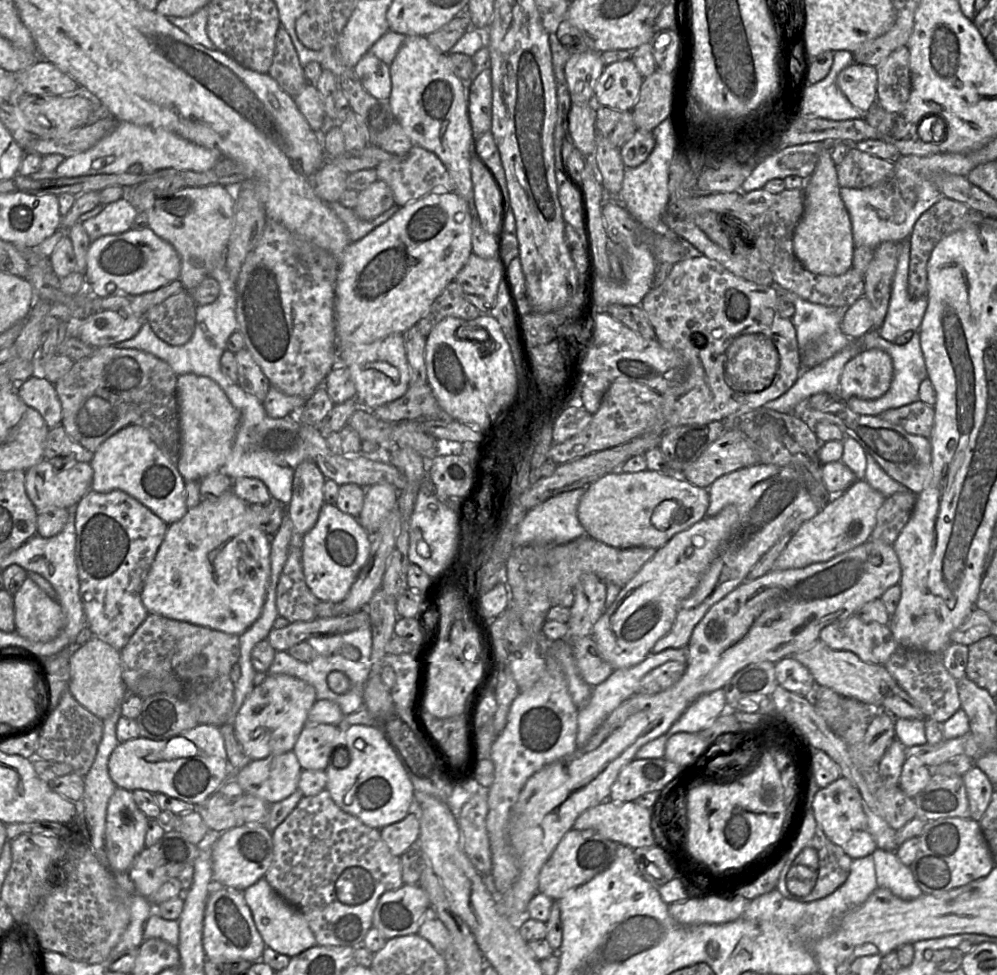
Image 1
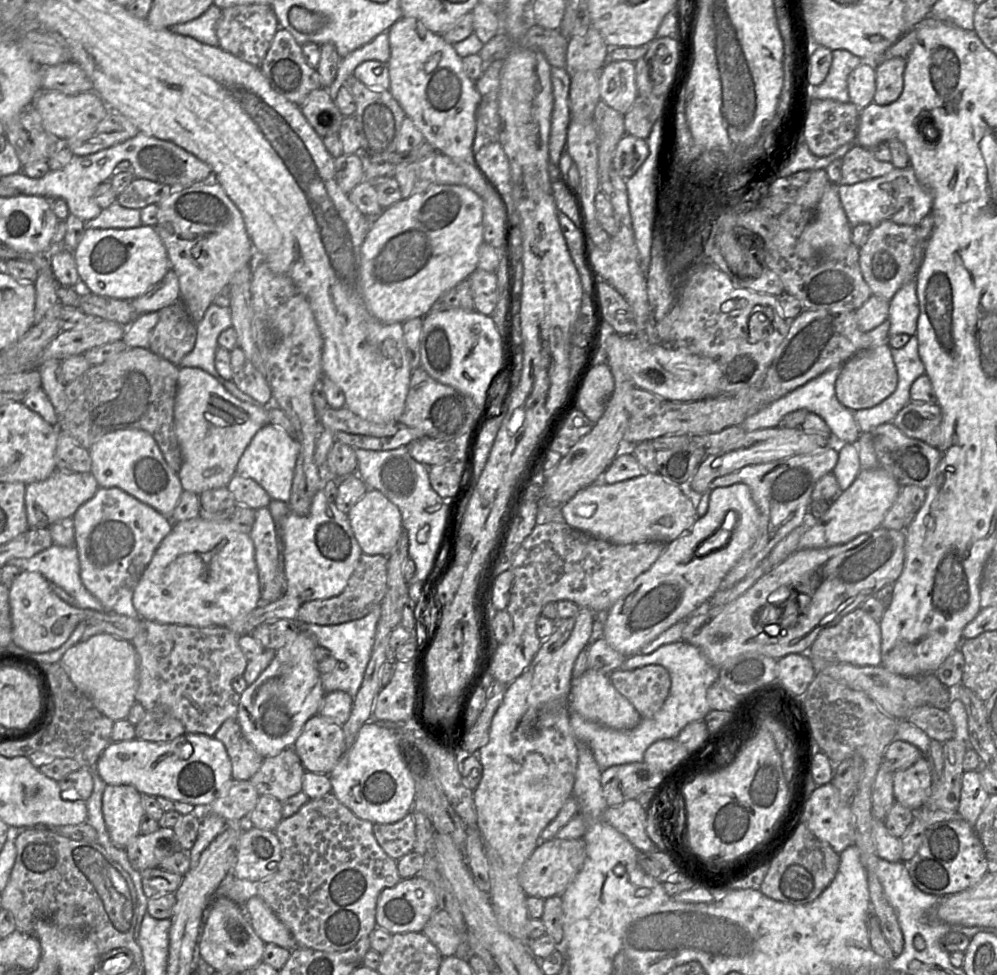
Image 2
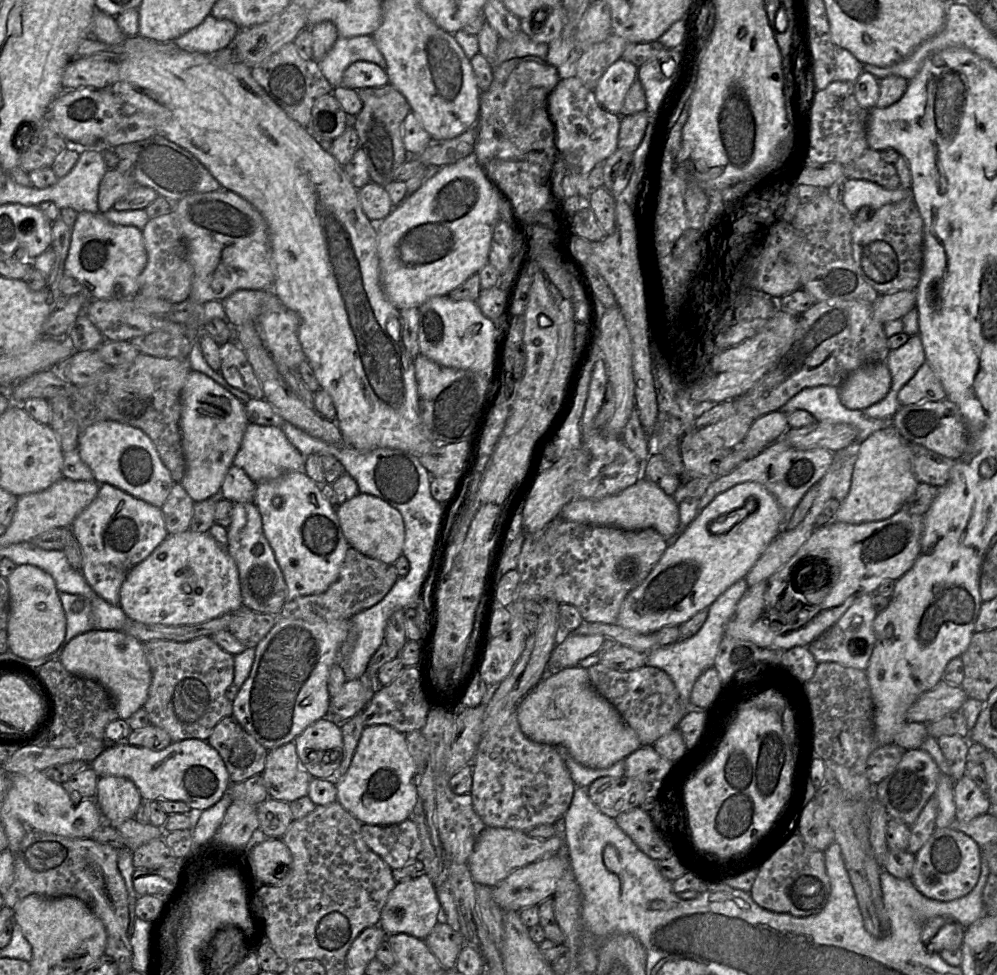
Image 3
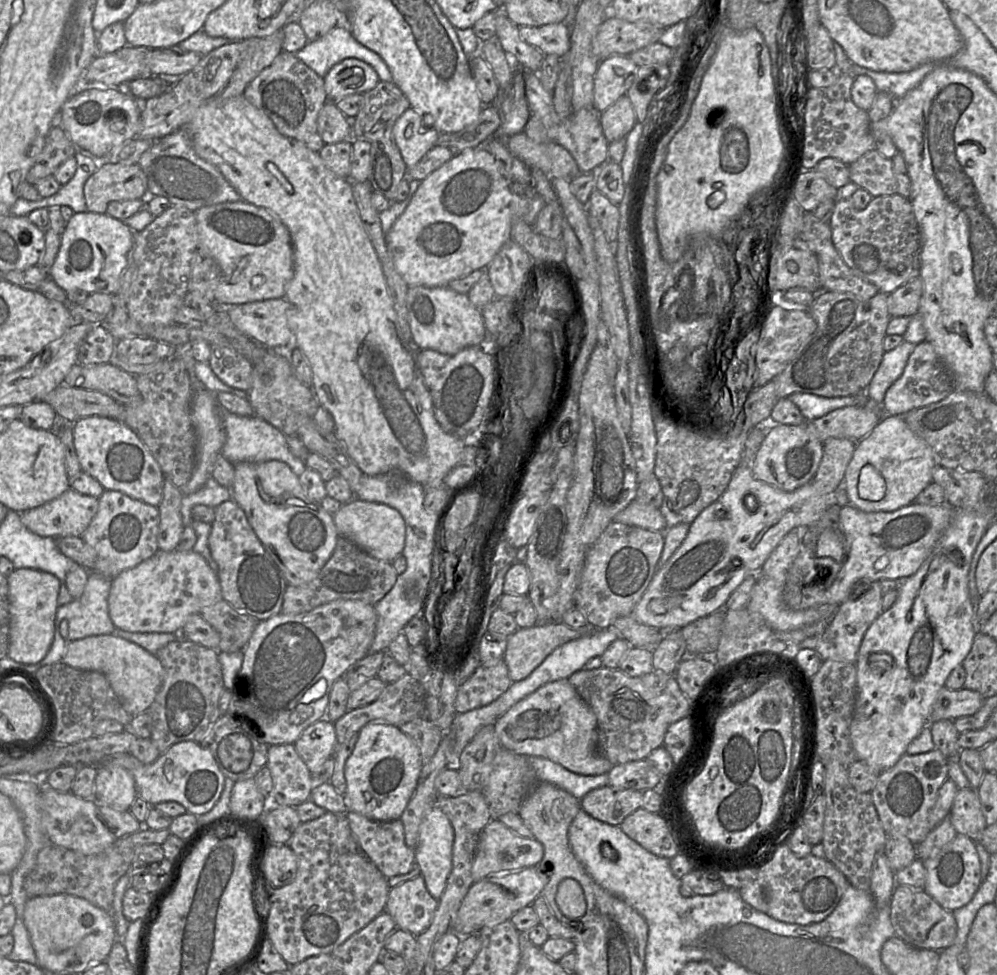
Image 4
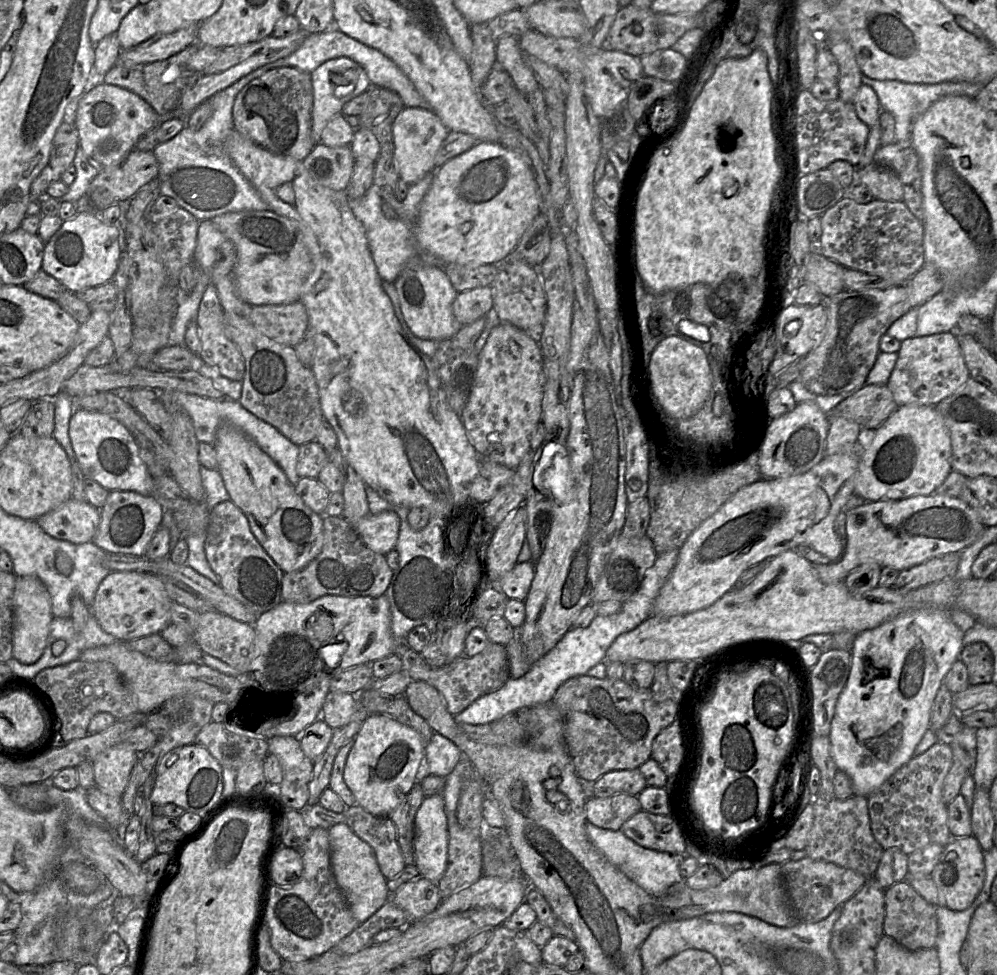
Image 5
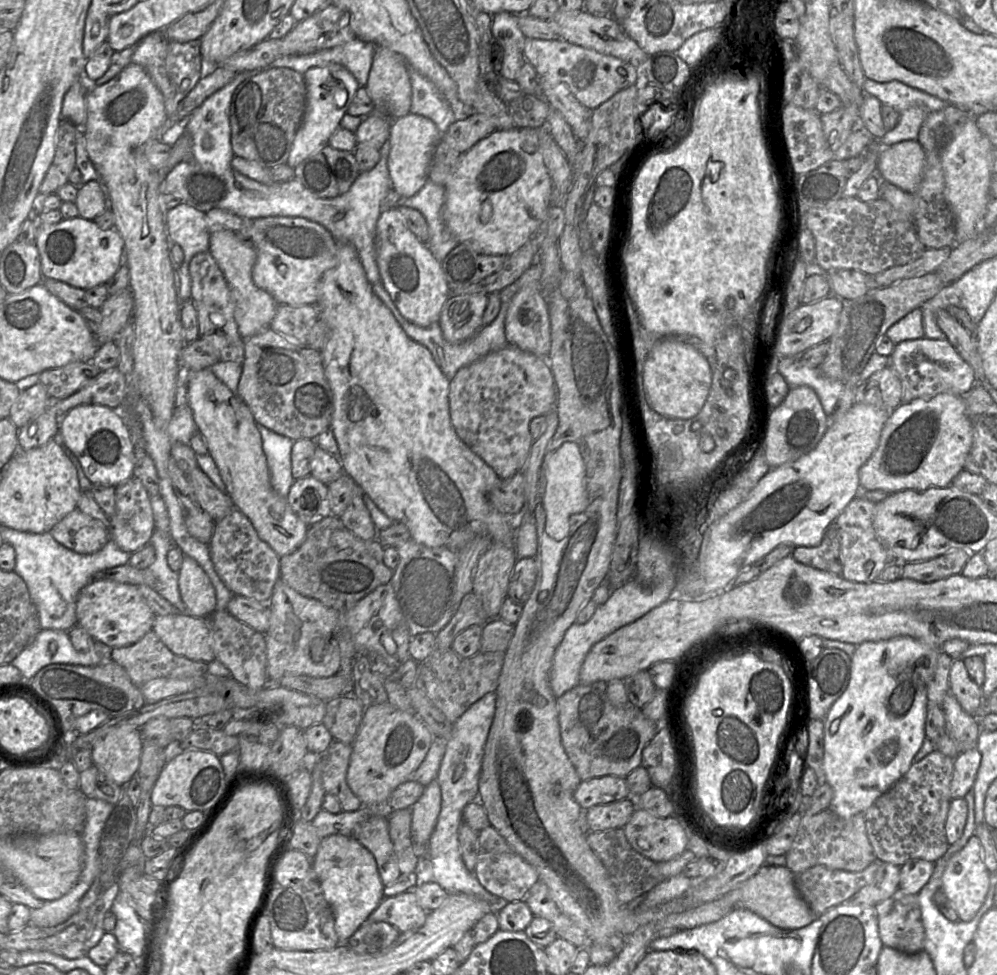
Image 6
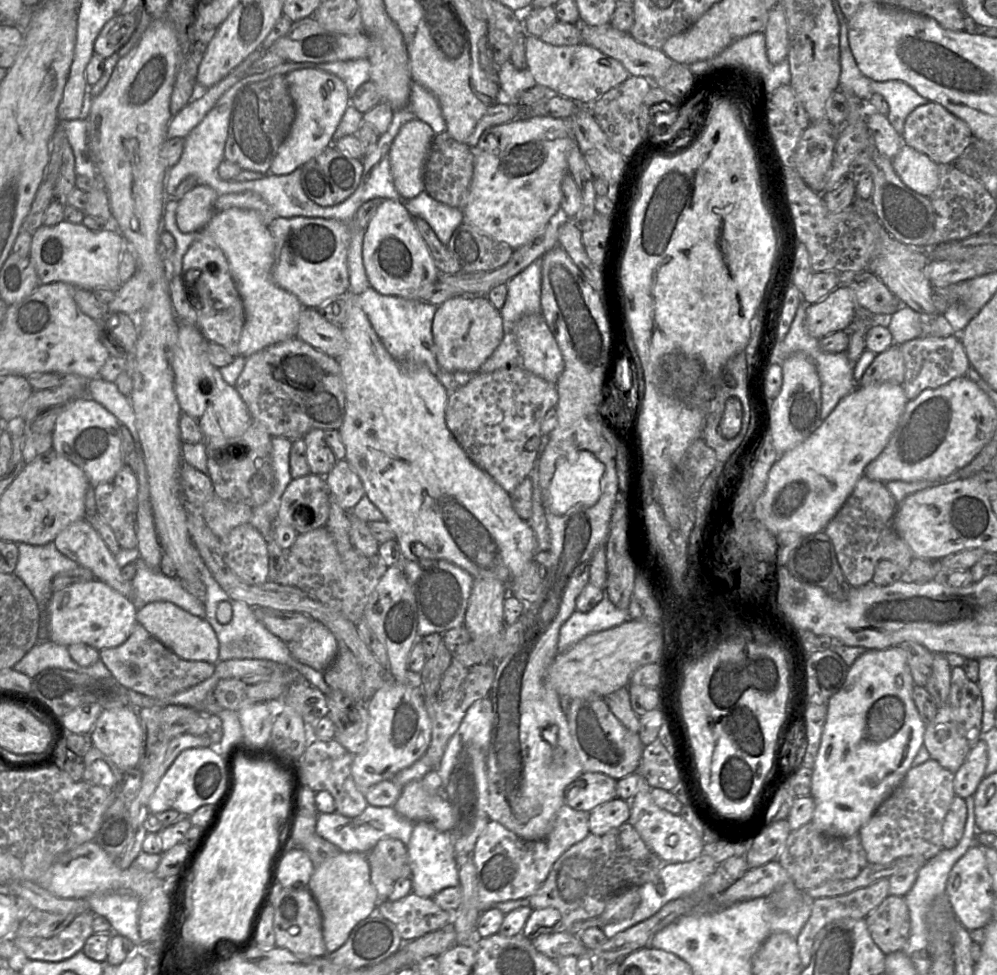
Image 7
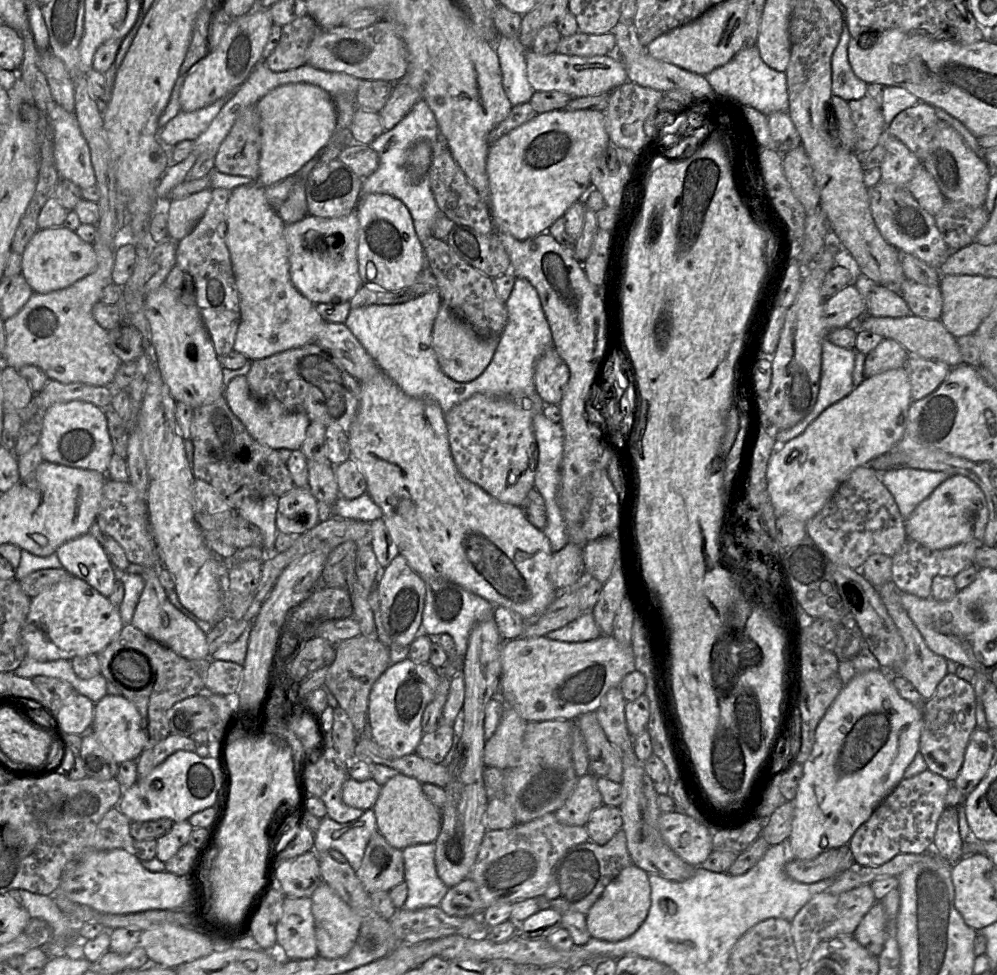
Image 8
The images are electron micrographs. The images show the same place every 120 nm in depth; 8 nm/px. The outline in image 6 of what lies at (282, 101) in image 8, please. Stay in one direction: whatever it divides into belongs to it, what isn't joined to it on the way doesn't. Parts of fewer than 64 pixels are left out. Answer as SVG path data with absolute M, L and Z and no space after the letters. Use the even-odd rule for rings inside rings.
M328 64L308 69L303 74L306 85L306 104L286 165L297 167L303 160L328 145L329 138L340 126L353 98L360 87L352 73L340 64Z

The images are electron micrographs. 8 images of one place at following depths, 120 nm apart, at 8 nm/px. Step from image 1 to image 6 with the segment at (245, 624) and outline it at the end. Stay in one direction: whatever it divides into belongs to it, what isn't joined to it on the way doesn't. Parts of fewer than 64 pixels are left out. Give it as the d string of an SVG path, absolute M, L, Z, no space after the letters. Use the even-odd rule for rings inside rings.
M93 580L79 593L76 601L77 624L95 641L111 648L124 647L138 642L152 631L156 615L150 609L136 585L111 580Z

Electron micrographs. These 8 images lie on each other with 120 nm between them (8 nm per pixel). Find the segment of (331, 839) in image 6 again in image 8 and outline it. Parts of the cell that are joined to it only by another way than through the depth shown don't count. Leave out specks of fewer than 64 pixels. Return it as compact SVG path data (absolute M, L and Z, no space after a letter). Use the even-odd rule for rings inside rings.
M325 882L311 895L318 955L336 959L346 955L354 946L362 919Z

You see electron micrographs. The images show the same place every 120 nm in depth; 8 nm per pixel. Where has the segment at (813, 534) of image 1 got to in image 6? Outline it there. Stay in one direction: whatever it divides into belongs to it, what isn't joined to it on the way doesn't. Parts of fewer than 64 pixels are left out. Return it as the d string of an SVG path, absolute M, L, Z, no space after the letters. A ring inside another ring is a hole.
M940 393L931 398L902 402L890 415L882 429L878 446L859 471L862 490L884 490L890 494L902 490L924 491L944 488L964 469L972 445L972 428L965 412L963 395Z

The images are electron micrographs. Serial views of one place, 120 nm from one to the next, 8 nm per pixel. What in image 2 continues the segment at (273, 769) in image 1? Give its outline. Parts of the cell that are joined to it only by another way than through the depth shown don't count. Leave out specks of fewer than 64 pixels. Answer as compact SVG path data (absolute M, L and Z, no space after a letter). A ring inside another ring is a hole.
M293 748L283 749L275 756L265 757L259 770L250 778L259 795L269 795L280 802L302 791L305 769Z

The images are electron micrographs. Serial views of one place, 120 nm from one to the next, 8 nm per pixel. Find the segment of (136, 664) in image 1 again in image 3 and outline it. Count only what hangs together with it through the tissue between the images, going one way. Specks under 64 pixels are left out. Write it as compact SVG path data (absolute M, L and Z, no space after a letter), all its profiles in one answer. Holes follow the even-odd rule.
M209 636L187 642L153 640L144 642L143 647L152 674L148 697L143 706L150 724L165 730L172 742L184 739L207 741L217 723L233 713L233 703L225 693L233 684L234 656L219 647Z

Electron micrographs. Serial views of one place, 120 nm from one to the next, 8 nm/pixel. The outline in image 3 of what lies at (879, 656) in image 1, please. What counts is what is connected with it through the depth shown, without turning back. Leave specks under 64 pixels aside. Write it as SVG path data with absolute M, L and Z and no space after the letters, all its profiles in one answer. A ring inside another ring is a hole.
M872 594L857 598L839 620L813 640L807 647L818 663L835 662L845 667L856 668L865 672L876 638L873 622L877 612L872 603Z

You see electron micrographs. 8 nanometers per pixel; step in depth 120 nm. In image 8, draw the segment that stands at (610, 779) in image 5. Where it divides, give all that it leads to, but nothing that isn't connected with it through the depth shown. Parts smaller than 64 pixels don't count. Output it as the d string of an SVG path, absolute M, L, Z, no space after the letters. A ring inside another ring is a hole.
M588 772L578 778L571 796L555 812L559 822L570 826L585 826L587 824L592 813L603 805L602 797L597 787L597 777Z

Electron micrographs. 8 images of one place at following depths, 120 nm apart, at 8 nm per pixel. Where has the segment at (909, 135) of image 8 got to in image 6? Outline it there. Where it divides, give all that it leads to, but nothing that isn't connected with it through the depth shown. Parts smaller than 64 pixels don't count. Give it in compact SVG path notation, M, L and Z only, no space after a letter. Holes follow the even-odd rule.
M946 105L929 113L919 130L918 143L926 152L941 151L953 138L956 128L970 115L969 110L956 105Z

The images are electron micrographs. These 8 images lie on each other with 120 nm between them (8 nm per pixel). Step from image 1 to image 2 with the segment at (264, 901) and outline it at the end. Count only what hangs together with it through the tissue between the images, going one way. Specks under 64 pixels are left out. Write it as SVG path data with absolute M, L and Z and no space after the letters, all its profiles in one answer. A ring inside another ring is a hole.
M259 896L248 899L244 910L254 931L265 944L274 943L288 950L297 947L290 930Z

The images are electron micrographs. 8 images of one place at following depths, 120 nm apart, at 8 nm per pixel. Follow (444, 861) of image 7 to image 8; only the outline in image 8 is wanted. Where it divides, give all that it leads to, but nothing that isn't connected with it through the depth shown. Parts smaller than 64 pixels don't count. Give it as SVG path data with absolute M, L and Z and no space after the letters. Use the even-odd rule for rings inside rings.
M435 842L408 846L403 849L403 855L408 895L402 908L417 910L440 906L449 887L437 873Z

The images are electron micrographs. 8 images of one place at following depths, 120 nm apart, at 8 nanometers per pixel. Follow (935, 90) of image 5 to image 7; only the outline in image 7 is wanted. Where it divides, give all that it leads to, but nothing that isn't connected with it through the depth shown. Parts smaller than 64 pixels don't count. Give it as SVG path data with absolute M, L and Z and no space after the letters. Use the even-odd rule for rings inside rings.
M898 80L886 82L870 81L871 93L883 96L889 106L887 119L898 134L902 134L908 115L929 101L912 87Z

